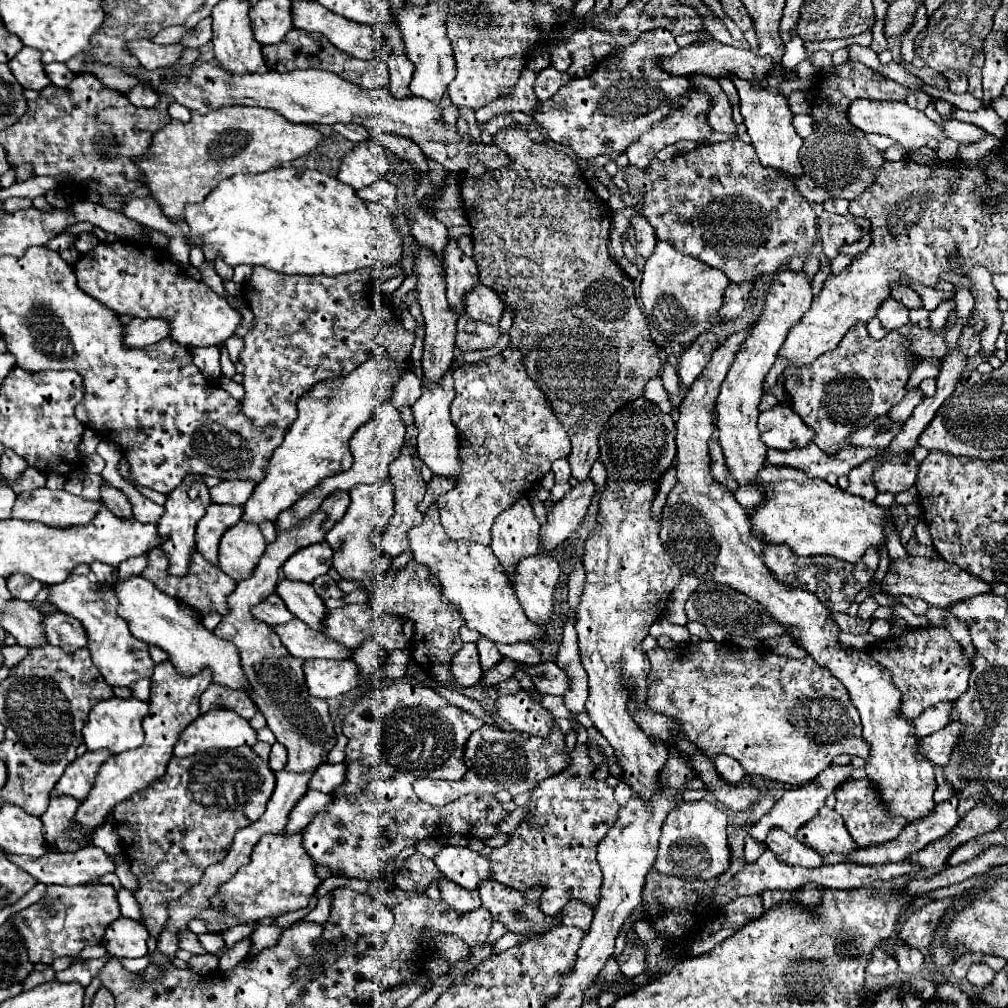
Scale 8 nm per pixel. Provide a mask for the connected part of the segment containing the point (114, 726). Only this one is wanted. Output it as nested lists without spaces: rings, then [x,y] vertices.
[[[111,698],[111,700],[103,700],[99,702],[85,726],[83,726],[83,740],[85,740],[85,746],[89,752],[93,750],[111,750],[113,754],[121,754],[125,750],[133,750],[137,746],[143,744],[143,728],[141,728],[141,720],[143,716],[147,714],[149,710],[149,704],[137,700],[137,698],[129,698],[129,700],[121,700],[121,698]]]

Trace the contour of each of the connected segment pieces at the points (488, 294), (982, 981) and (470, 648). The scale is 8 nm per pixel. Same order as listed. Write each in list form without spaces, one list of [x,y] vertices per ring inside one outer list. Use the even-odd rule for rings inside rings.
[[[479,284],[475,290],[471,290],[471,294],[467,294],[467,314],[473,320],[481,320],[485,324],[499,324],[501,316],[503,316],[503,302],[501,296],[497,292],[493,292],[493,288]]]
[[[973,964],[967,972],[967,980],[975,986],[975,988],[983,988],[987,984],[991,984],[991,980],[995,978],[995,972],[985,966],[985,964]]]
[[[463,644],[463,648],[451,660],[451,672],[455,674],[455,680],[461,686],[479,684],[483,672],[479,668],[479,652],[475,644]]]

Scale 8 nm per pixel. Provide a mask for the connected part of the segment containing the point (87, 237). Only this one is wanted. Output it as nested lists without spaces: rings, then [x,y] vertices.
[[[81,232],[81,234],[77,234],[77,240],[73,242],[73,250],[85,254],[93,248],[93,244],[95,244],[95,240],[91,238],[91,232]]]

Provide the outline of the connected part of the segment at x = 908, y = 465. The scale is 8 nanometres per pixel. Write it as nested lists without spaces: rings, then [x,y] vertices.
[[[899,454],[899,456],[883,462],[875,470],[873,480],[875,480],[875,486],[879,492],[897,494],[915,484],[917,470],[919,470],[919,462],[911,454]]]

